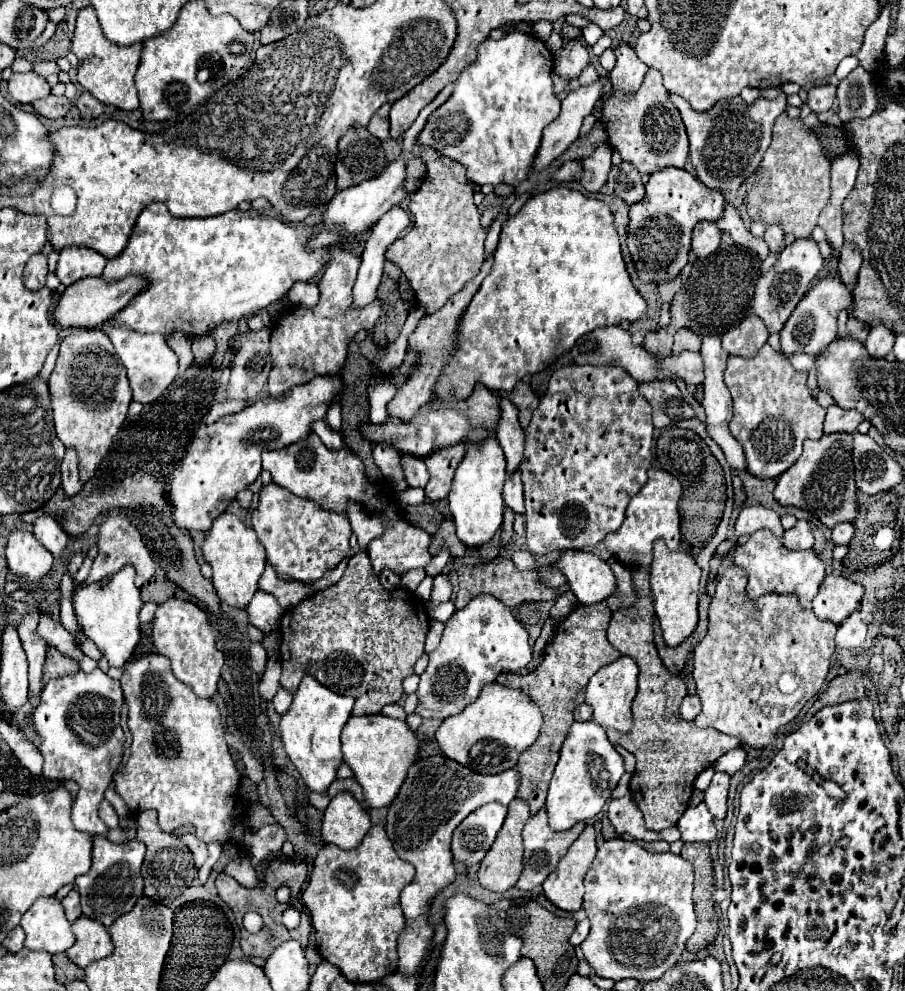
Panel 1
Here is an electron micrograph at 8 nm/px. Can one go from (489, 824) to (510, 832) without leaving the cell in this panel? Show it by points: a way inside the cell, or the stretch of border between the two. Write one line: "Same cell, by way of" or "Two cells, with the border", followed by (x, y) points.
Two cells, with the border (477, 867), (484, 859), (484, 856), (487, 856), (488, 850), (492, 847), (500, 828), (504, 825), (508, 807)

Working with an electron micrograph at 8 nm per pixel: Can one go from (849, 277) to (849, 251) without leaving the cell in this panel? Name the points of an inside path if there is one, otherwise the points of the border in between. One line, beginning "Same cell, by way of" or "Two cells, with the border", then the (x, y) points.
Same cell, by way of (851, 264)

